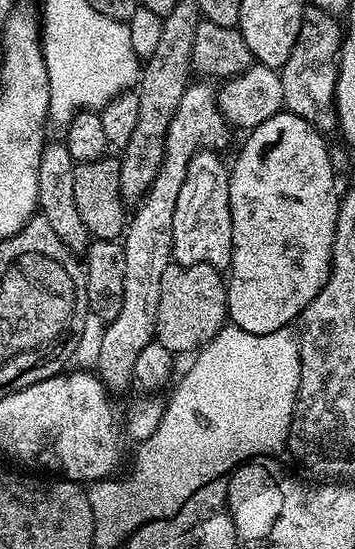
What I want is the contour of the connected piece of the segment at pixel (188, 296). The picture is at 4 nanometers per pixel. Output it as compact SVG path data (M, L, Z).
M173 261L162 273L162 294L158 297L158 321L155 342L166 345L173 353L199 352L204 344L226 326L228 319L228 289L226 279L208 263L182 267Z

